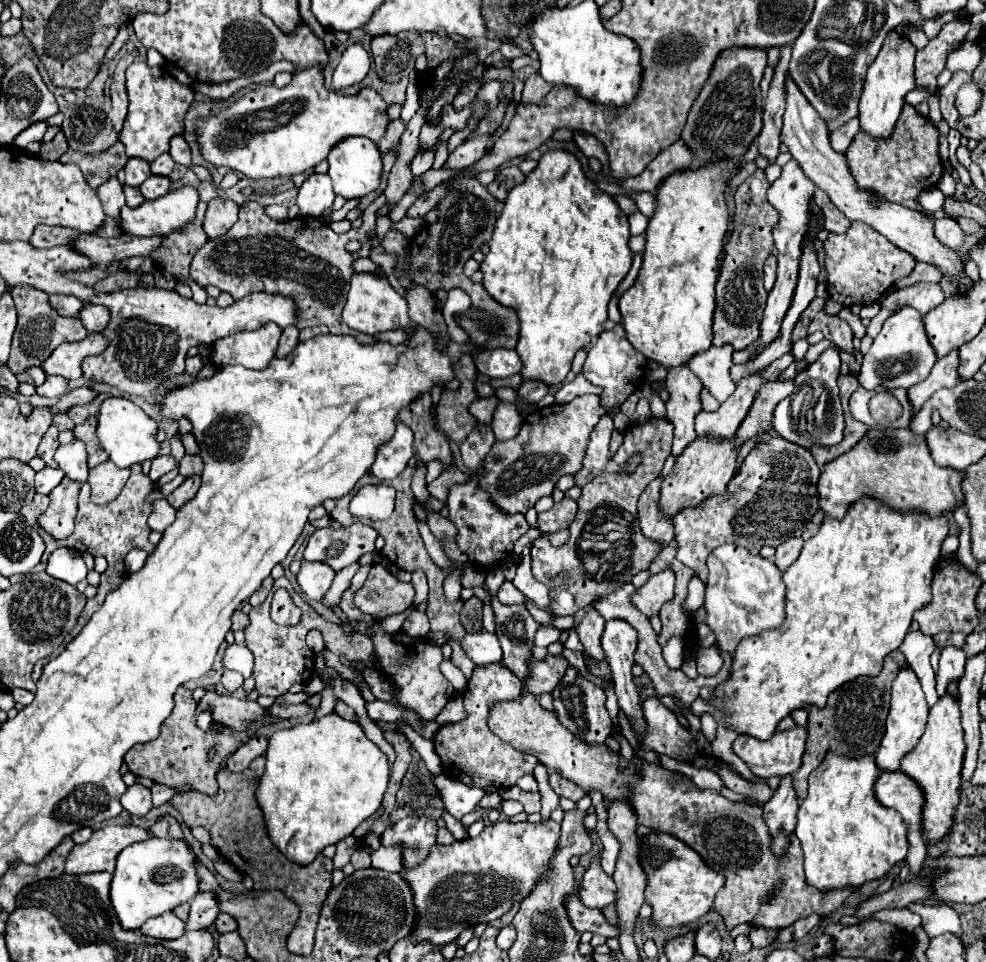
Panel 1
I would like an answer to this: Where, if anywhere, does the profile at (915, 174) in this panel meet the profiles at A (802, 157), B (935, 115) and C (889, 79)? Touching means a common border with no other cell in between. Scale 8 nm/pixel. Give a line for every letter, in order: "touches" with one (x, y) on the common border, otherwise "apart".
A: touches (875, 190)
B: touches (930, 123)
C: touches (891, 132)

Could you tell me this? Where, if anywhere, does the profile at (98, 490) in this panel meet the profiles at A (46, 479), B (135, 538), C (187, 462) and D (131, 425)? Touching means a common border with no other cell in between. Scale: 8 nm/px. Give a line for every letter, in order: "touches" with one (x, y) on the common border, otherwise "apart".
A: apart
B: touches (112, 499)
C: apart
D: touches (117, 465)

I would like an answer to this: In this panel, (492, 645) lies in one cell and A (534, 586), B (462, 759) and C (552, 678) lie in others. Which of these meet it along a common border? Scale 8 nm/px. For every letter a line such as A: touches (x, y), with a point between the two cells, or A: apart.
A: apart
B: touches (489, 664)
C: apart

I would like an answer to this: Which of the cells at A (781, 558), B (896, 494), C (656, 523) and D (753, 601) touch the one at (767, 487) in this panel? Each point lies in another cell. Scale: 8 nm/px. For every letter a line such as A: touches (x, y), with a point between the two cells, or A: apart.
A: touches (787, 539)
B: touches (816, 488)
C: touches (673, 527)
D: touches (723, 544)

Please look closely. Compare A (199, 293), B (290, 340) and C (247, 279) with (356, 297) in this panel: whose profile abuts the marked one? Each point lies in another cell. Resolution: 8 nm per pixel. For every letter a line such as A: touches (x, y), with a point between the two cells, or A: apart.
A: apart
B: apart
C: touches (342, 308)

